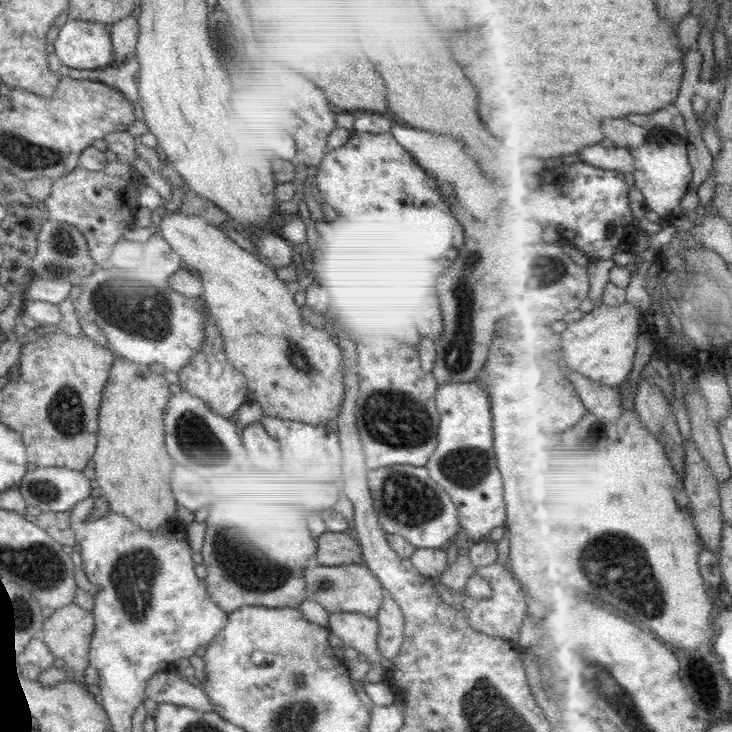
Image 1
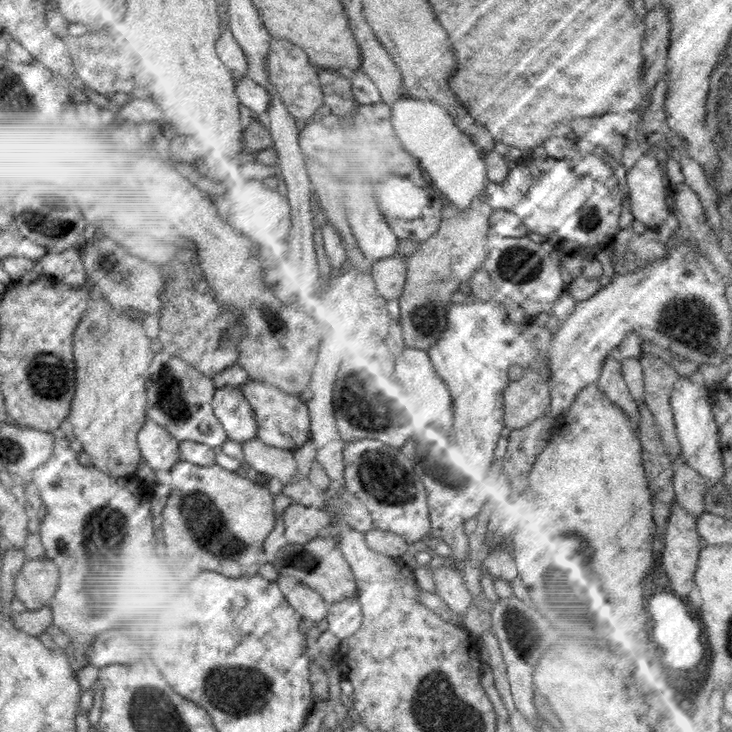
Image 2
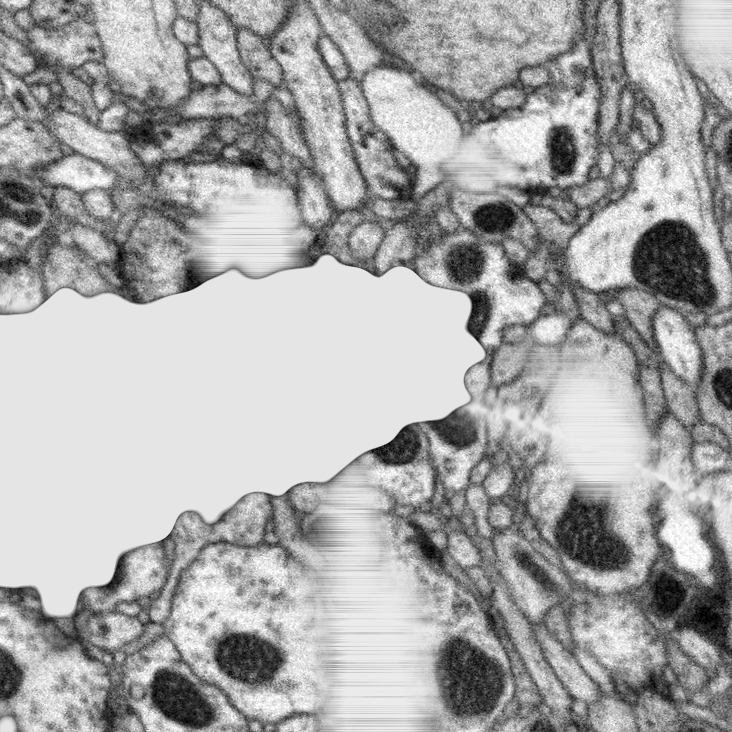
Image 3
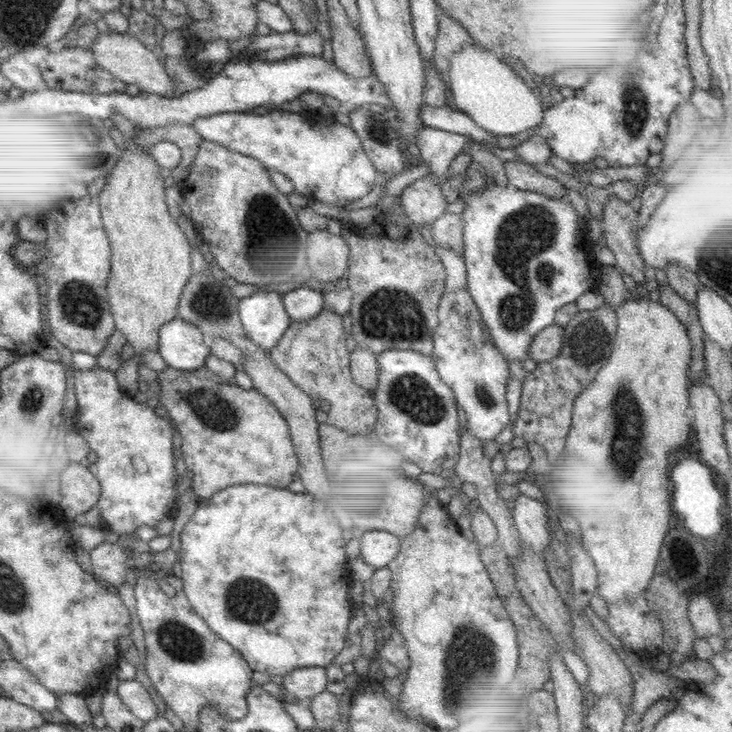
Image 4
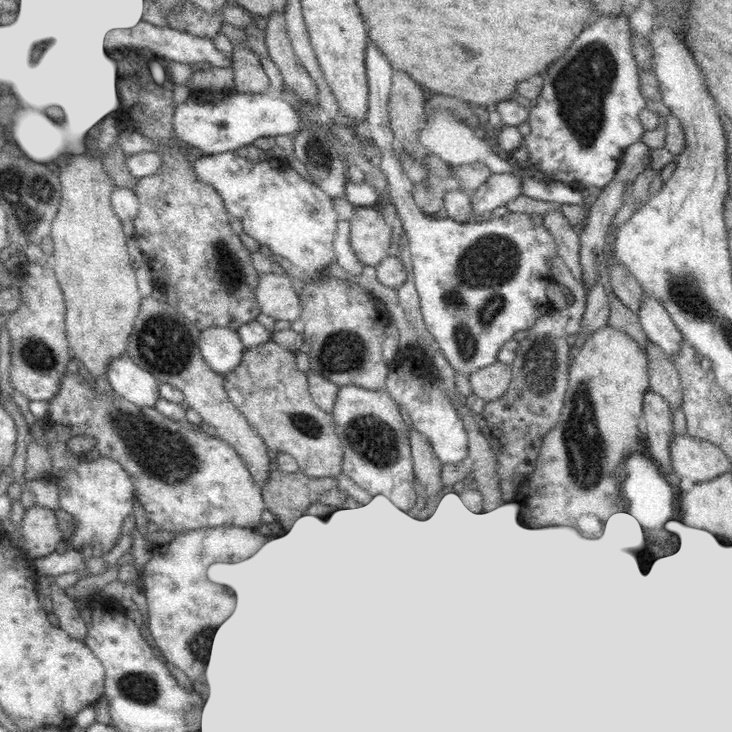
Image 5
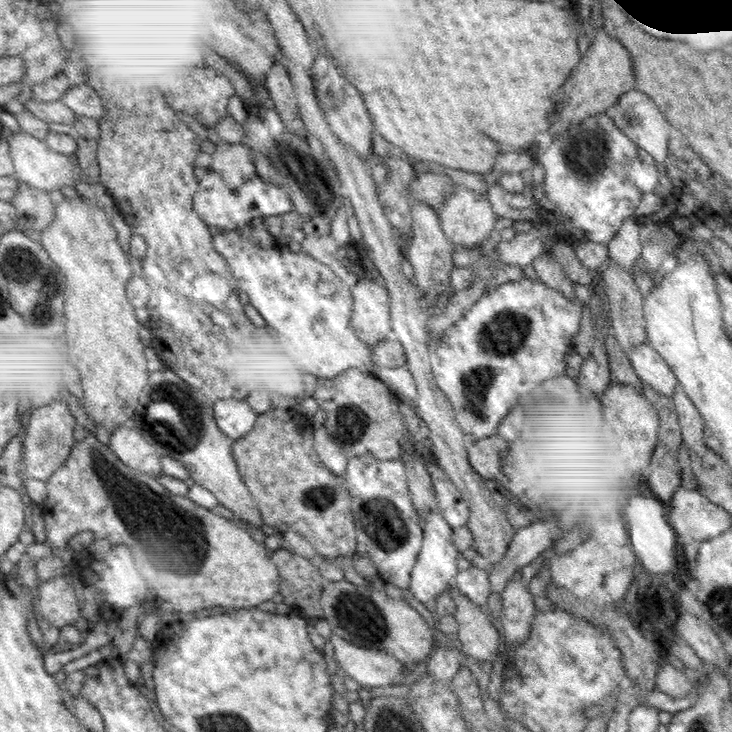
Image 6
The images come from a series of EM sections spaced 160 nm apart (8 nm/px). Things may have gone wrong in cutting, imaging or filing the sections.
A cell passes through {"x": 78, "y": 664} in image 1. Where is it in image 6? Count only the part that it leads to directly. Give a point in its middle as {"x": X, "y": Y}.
{"x": 57, "y": 602}

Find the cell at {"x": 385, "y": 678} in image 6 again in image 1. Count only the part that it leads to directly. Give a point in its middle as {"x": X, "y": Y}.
{"x": 390, "y": 637}

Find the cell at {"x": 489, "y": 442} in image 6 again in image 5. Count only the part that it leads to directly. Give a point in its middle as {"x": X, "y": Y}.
{"x": 490, "y": 384}

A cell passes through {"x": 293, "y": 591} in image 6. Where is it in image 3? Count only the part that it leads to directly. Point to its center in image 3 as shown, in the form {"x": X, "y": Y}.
{"x": 307, "y": 490}

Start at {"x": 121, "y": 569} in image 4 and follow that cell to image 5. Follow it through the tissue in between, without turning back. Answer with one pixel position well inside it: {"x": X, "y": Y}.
{"x": 63, "y": 606}

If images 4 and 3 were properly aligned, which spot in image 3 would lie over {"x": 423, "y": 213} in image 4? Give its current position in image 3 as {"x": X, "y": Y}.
{"x": 358, "y": 248}

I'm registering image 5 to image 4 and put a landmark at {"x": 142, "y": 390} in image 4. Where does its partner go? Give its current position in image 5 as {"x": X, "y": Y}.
{"x": 103, "y": 437}

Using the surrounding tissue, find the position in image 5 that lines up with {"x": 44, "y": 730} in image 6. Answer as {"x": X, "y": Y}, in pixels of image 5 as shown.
{"x": 23, "y": 647}

